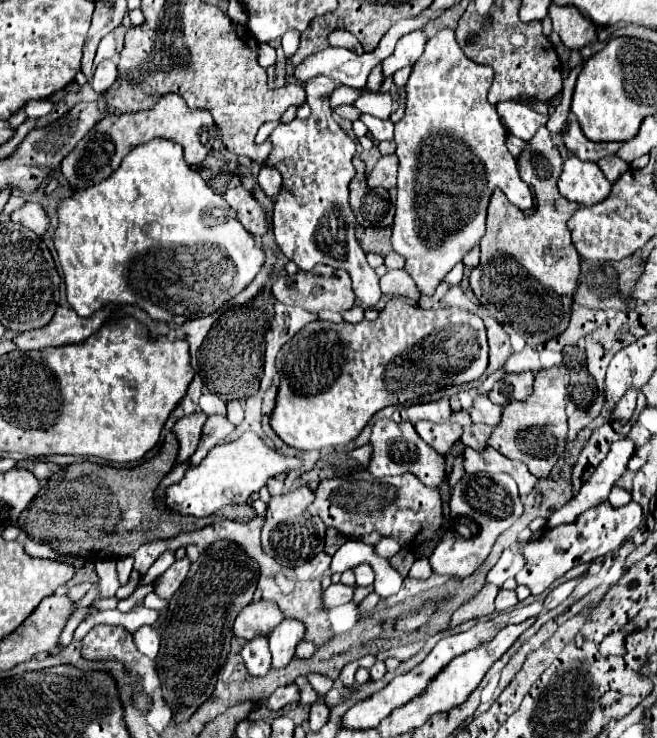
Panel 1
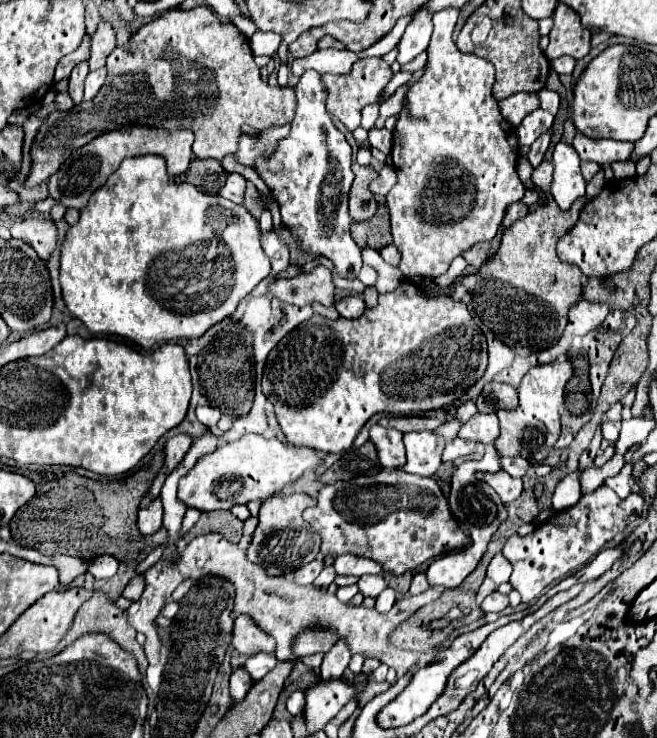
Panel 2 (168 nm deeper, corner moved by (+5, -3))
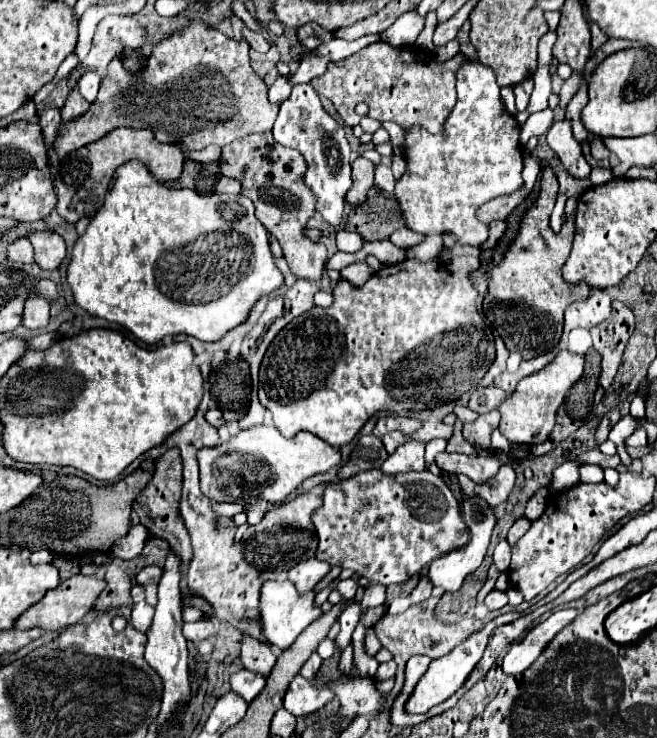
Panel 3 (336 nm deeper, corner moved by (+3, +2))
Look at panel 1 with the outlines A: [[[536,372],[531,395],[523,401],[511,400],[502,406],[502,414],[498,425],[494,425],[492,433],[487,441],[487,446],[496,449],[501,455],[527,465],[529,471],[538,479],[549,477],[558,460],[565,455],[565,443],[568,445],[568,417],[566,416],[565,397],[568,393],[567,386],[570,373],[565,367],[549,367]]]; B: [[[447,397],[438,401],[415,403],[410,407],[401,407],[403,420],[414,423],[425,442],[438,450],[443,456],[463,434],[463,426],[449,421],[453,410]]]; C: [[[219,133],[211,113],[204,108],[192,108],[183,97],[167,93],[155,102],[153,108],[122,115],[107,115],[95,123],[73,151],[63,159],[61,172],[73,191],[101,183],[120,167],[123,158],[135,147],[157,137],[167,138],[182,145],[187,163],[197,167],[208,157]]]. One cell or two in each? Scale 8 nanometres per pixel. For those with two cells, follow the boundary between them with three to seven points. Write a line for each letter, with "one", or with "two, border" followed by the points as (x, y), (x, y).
A: one
B: two, border (448, 421), (433, 422), (421, 419), (414, 424)
C: one

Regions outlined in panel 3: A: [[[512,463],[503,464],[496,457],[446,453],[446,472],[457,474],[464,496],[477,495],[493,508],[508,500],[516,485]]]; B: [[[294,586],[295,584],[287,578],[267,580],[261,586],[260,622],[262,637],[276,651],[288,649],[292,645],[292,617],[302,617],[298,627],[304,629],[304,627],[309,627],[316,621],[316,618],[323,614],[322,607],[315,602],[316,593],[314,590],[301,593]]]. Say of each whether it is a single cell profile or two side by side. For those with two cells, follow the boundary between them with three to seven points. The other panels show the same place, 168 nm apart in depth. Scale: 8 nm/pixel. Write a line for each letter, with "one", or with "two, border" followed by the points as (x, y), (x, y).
A: two, border (501, 464), (490, 477), (481, 482), (477, 482), (463, 473), (457, 474)
B: one

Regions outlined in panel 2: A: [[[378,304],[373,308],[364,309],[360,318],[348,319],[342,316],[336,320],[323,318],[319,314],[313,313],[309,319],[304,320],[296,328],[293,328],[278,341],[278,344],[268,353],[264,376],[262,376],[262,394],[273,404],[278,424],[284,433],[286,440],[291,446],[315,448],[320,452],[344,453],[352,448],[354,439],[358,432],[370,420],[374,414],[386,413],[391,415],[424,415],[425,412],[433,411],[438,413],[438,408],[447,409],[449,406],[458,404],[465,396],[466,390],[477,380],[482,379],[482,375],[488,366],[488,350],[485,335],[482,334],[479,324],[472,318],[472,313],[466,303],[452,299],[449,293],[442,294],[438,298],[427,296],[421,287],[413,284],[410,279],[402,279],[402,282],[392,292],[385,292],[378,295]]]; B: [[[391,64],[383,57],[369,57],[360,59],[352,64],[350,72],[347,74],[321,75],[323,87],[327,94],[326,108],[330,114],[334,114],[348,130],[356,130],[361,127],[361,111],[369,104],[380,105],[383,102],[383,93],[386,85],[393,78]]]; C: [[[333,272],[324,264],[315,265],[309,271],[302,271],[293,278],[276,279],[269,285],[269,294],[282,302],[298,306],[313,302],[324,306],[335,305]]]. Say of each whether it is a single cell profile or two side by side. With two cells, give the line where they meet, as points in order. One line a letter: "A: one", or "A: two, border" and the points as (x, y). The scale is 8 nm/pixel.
A: one
B: one
C: one

